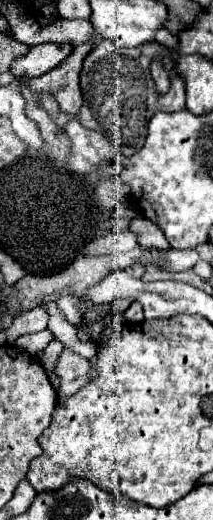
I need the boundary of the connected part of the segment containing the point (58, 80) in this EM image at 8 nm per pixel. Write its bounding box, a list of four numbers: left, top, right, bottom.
[26,42,92,114]

